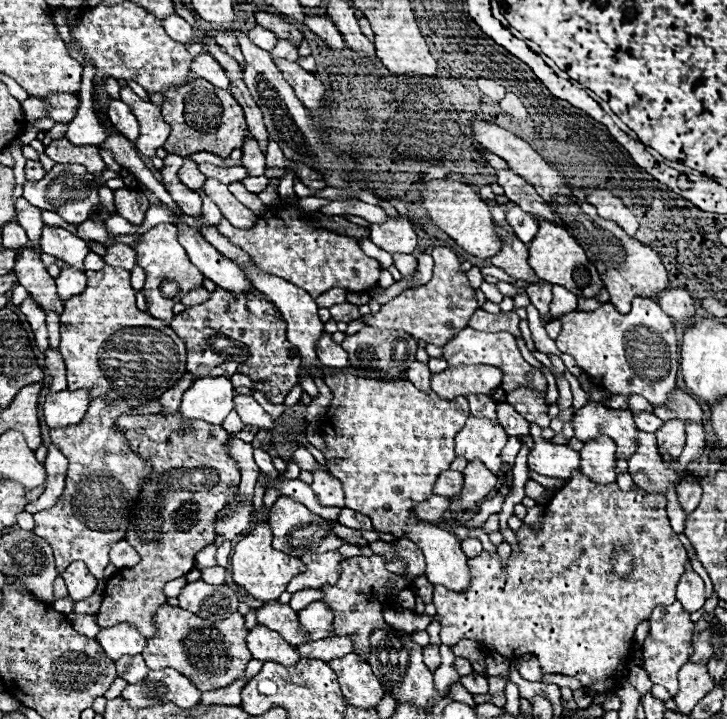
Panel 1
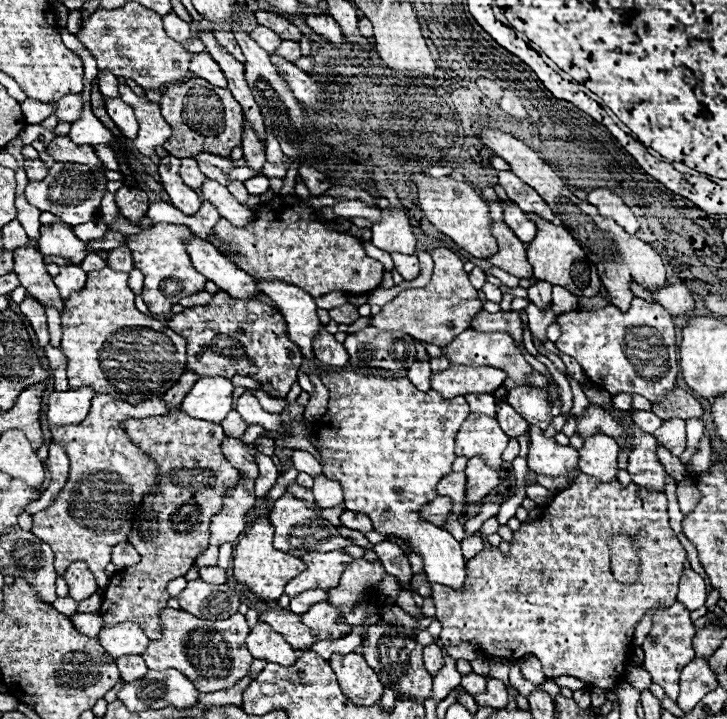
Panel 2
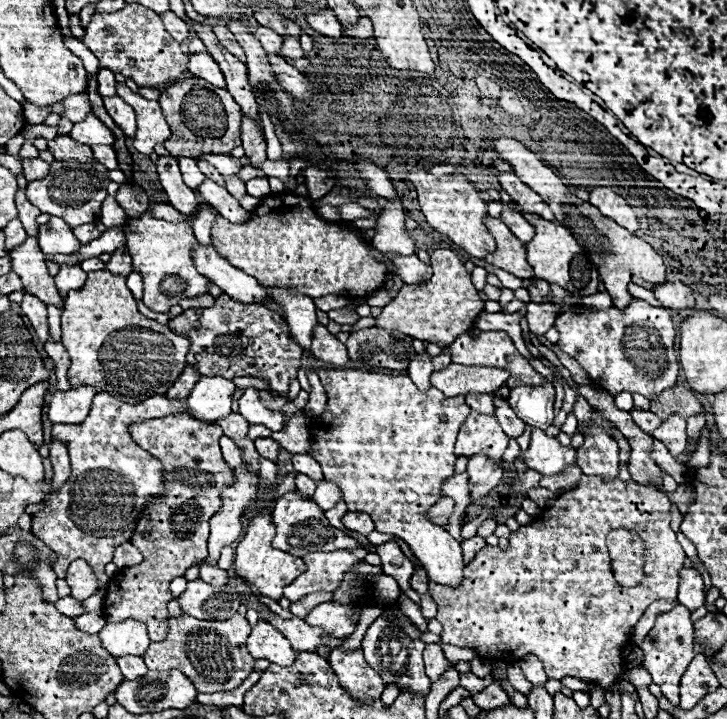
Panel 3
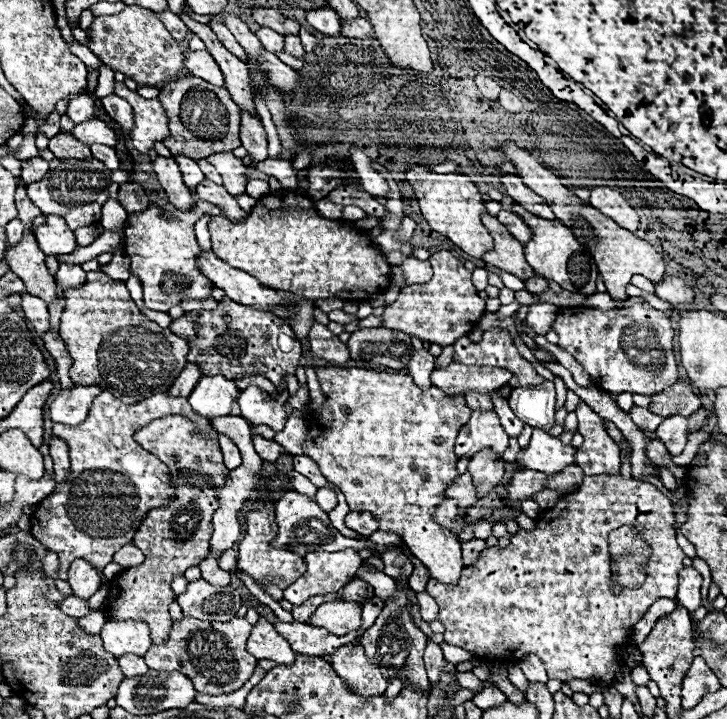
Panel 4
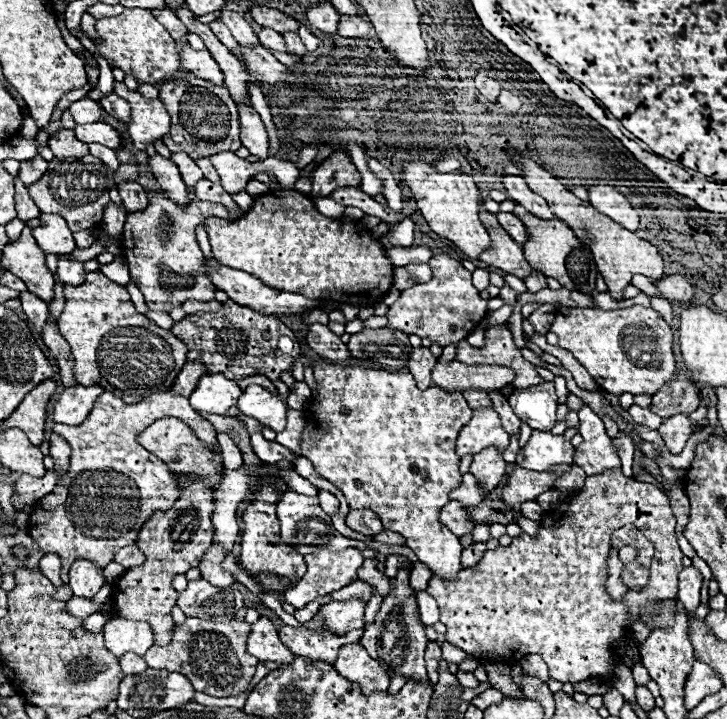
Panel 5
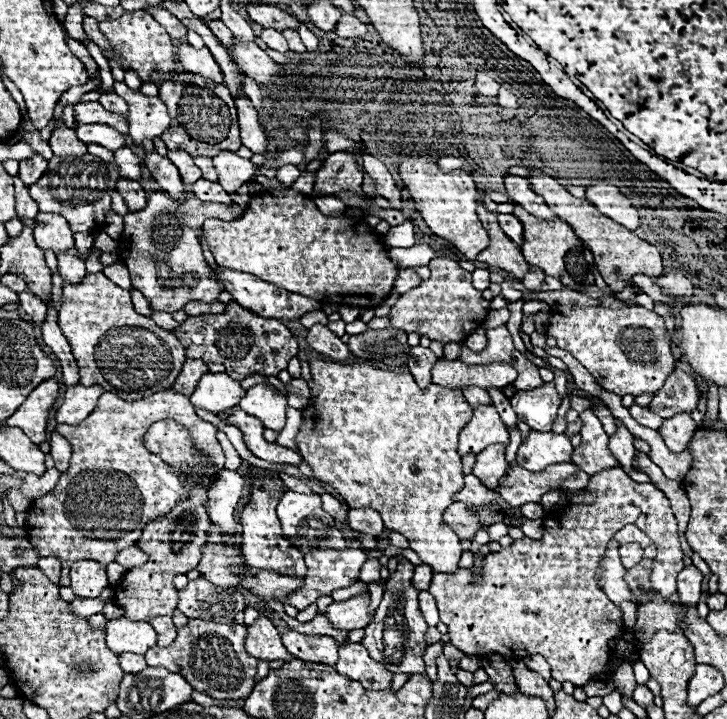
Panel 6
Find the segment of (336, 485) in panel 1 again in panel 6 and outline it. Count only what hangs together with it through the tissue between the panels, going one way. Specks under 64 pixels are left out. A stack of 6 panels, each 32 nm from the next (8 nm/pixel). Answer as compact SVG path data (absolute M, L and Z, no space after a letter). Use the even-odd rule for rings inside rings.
M324 492L324 494L320 494L320 498L322 498L322 508L328 512L328 514L332 514L334 518L338 518L338 521L342 523L346 530L351 530L348 526L348 515L346 512L342 510L342 506L340 506L340 502L332 496L332 494L328 494L328 492Z

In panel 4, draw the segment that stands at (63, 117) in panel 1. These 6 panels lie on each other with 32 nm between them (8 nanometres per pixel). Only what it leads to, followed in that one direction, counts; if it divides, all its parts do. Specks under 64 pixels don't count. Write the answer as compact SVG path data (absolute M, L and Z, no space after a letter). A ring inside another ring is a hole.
M80 94L80 96L76 96L76 98L70 98L70 100L68 100L68 106L66 106L66 116L68 116L74 124L80 124L82 120L96 116L94 102L90 100L88 94Z

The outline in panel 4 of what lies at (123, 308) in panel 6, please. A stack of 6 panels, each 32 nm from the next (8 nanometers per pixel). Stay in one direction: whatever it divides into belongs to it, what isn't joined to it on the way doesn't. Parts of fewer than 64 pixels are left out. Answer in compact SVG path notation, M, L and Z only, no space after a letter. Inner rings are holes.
M100 270L88 272L88 280L84 286L70 288L68 292L64 292L64 302L66 306L60 318L60 338L68 346L68 352L74 360L70 368L70 378L74 386L98 386L112 392L118 400L140 402L156 392L168 392L176 376L184 370L188 342L170 332L170 328L162 328L156 322L148 320L130 298L130 292L124 282L112 280L106 272ZM148 332L164 334L166 338L148 338Z

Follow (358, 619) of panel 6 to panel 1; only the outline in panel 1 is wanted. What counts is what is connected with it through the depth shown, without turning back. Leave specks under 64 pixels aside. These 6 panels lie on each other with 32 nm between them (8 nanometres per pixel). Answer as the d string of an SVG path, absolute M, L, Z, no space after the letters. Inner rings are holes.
M312 602L308 608L298 612L300 626L310 636L310 640L322 640L332 630L332 610L324 602Z

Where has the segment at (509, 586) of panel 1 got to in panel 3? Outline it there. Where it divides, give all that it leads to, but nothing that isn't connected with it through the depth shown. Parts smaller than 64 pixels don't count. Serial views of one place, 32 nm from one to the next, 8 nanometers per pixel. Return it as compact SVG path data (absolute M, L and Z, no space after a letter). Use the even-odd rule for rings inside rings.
M580 476L574 488L562 492L556 502L530 526L520 526L510 536L510 546L502 552L498 546L484 546L476 558L466 564L460 588L448 588L430 582L430 596L438 606L436 620L442 622L442 644L468 646L486 658L522 658L534 654L542 660L548 678L580 678L598 688L610 688L624 672L622 650L630 642L630 634L646 608L656 600L676 600L680 570L686 554L670 530L670 500L664 492L636 482L600 480L596 476ZM628 528L644 542L644 578L638 586L620 586L610 570L606 536L610 530Z

